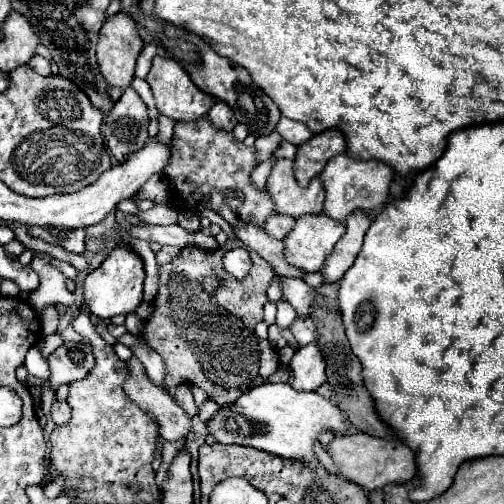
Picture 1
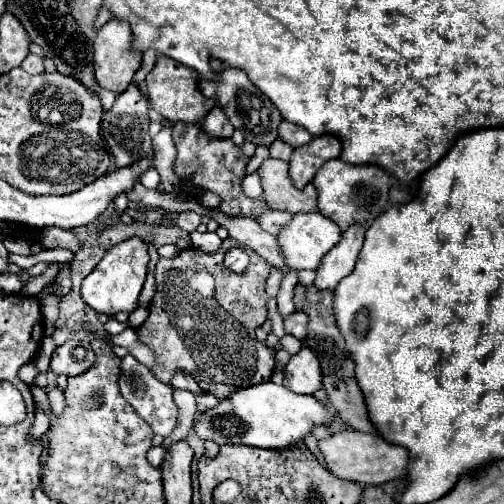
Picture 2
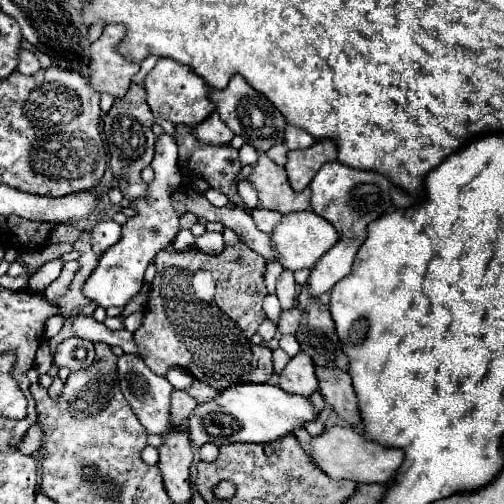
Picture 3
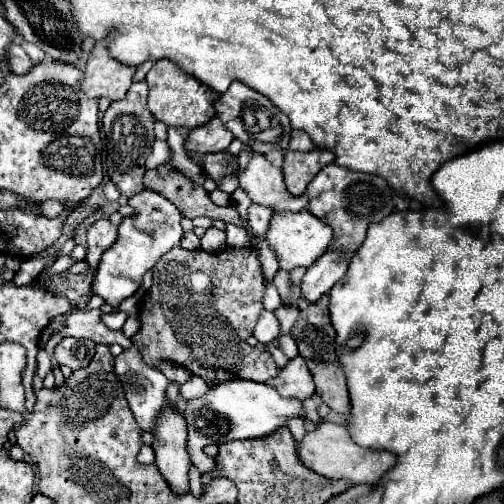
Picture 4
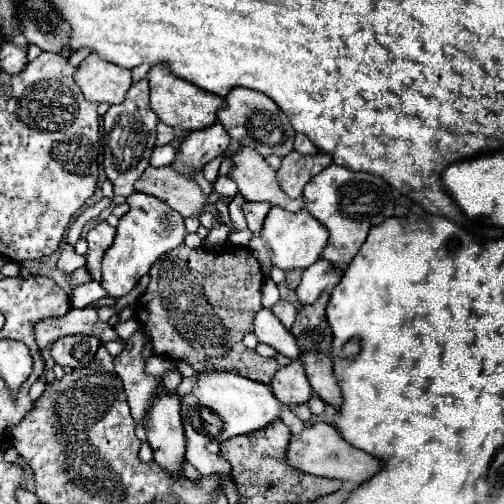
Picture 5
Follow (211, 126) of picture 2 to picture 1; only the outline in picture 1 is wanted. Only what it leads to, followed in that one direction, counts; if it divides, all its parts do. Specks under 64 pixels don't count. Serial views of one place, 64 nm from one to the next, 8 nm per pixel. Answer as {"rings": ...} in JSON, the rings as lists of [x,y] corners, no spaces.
{"rings":[[[218,100],[218,102],[212,106],[212,110],[208,112],[208,116],[210,116],[210,120],[212,120],[218,128],[224,128],[224,130],[232,130],[232,128],[238,124],[238,120],[236,120],[236,116],[234,116],[234,110],[230,110],[228,106],[224,106],[222,100]]]}

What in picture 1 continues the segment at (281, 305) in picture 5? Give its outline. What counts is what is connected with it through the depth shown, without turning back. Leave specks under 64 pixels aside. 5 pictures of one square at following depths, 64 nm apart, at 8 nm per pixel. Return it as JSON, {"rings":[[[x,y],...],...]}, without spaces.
{"rings":[[[296,318],[294,324],[290,326],[290,332],[296,336],[296,340],[300,342],[300,346],[306,346],[306,344],[318,340],[318,330],[316,330],[312,318],[304,318],[304,320]]]}

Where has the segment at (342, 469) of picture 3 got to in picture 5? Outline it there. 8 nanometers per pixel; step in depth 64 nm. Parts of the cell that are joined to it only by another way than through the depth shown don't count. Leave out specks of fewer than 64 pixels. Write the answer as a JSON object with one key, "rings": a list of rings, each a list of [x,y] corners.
{"rings":[[[316,422],[314,426],[304,428],[298,436],[292,436],[290,444],[288,444],[288,462],[302,472],[316,474],[322,478],[348,480],[354,484],[368,482],[384,466],[384,462],[380,458],[376,458],[364,450],[358,450],[350,442],[346,442],[342,438],[342,434],[338,432],[338,428],[332,426],[330,422]]]}

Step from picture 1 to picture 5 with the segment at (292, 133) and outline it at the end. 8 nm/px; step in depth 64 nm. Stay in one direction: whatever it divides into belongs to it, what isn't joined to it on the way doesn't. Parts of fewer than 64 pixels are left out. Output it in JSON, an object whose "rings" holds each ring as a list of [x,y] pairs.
{"rings":[[[296,134],[296,138],[294,138],[294,150],[300,152],[300,154],[316,154],[318,152],[316,146],[304,134]]]}

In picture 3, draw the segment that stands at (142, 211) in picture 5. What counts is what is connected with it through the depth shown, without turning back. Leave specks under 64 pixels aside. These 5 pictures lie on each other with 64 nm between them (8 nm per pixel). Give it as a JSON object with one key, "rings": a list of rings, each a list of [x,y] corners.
{"rings":[[[160,134],[156,138],[156,156],[150,164],[156,172],[154,182],[148,186],[148,200],[138,200],[132,202],[132,208],[136,214],[128,218],[124,224],[124,236],[120,242],[110,246],[102,256],[96,266],[96,270],[88,276],[84,282],[84,296],[90,302],[96,302],[102,308],[124,308],[142,288],[144,284],[144,272],[146,266],[154,260],[154,256],[162,250],[162,246],[172,244],[174,236],[178,234],[178,212],[174,212],[170,204],[170,194],[172,190],[180,188],[182,184],[182,174],[178,168],[178,148],[176,142],[172,140],[170,134]]]}

